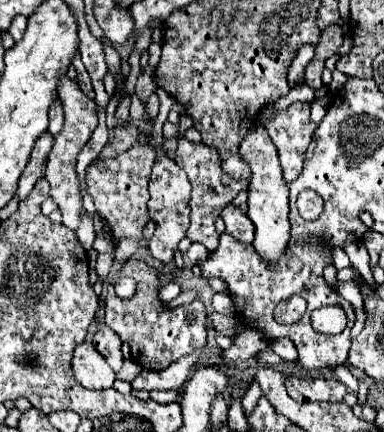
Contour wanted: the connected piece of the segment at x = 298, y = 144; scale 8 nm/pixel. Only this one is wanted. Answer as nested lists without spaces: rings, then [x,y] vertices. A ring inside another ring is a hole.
[[[294,102],[264,128],[278,148],[284,180],[292,182],[302,172],[306,148],[316,130],[316,124],[310,120],[310,102]]]

